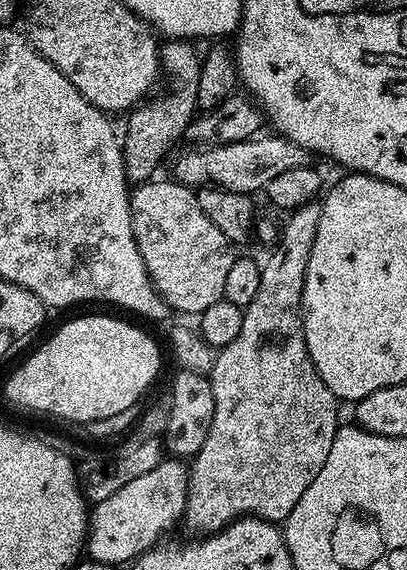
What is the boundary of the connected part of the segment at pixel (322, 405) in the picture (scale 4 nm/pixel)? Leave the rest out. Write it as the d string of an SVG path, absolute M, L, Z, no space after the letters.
M314 199L308 201L303 207L292 210L289 217L281 225L281 234L277 237L277 246L273 249L273 254L261 265L261 274L259 275L259 291L255 294L255 299L245 306L243 310L243 327L239 327L239 335L227 343L213 358L214 372L208 374L209 386L213 392L214 399L214 418L211 419L210 430L207 431L207 437L203 440L203 445L199 451L191 458L189 465L189 494L185 504L185 515L183 525L189 529L194 529L194 534L208 535L218 533L221 529L227 528L232 521L239 517L261 517L265 521L274 523L284 522L287 515L291 515L291 507L299 503L303 491L311 487L315 475L323 468L324 461L327 460L327 454L331 452L331 443L335 443L335 435L339 428L337 421L338 397L330 391L327 383L319 375L319 371L314 367L311 355L307 351L305 342L305 328L301 322L301 300L303 299L303 283L307 275L307 263L309 262L309 252L311 247L315 247L315 235L319 232L319 215L321 214L321 201Z

